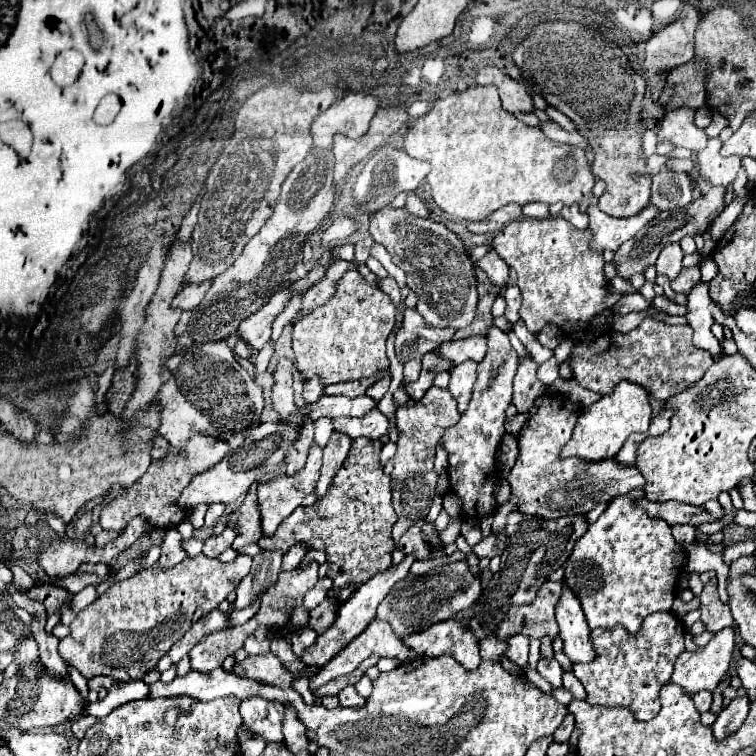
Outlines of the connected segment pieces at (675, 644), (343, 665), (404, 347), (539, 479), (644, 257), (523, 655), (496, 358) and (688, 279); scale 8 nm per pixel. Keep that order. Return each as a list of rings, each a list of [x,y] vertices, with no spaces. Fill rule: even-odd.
[[[671,611],[653,613],[645,619],[637,635],[629,635],[623,627],[615,627],[595,629],[591,639],[597,653],[595,659],[591,663],[573,667],[573,675],[583,683],[587,691],[587,703],[631,709],[633,717],[639,721],[653,719],[659,713],[659,689],[669,683],[673,663],[677,655],[685,651],[683,621]]]
[[[375,619],[359,637],[355,637],[345,649],[341,649],[315,677],[311,677],[309,689],[315,689],[335,677],[349,675],[369,655],[397,658],[401,662],[419,657],[413,649],[401,642],[387,621]]]
[[[415,307],[405,309],[405,321],[395,337],[395,351],[405,367],[405,379],[415,381],[421,371],[421,357],[437,349],[443,341],[451,341],[455,329],[431,327],[423,321]]]
[[[555,397],[551,401],[539,399],[537,405],[539,409],[531,417],[529,427],[519,435],[519,457],[511,473],[507,475],[507,481],[513,489],[511,499],[505,505],[497,507],[491,533],[501,533],[505,529],[505,519],[511,511],[515,511],[515,507],[527,515],[539,515],[543,519],[583,515],[589,513],[589,503],[597,505],[645,485],[643,475],[637,471],[637,467],[621,467],[615,465],[613,459],[597,463],[581,459],[557,459],[561,447],[571,435],[571,427],[575,425],[581,409],[567,397]]]
[[[711,187],[707,193],[699,195],[697,199],[691,201],[691,205],[687,207],[681,207],[681,209],[671,209],[671,211],[661,211],[659,215],[653,217],[653,221],[649,221],[639,233],[637,237],[633,237],[631,241],[623,243],[617,251],[615,251],[615,257],[613,257],[613,263],[615,263],[615,271],[617,271],[617,277],[625,279],[625,281],[631,281],[631,277],[635,273],[645,273],[645,269],[649,265],[653,265],[657,261],[657,255],[659,255],[659,249],[663,249],[663,245],[669,245],[669,243],[679,243],[685,235],[691,235],[695,237],[697,233],[701,235],[709,223],[725,209],[725,191],[721,187]]]
[[[513,635],[509,641],[509,651],[507,651],[507,657],[517,665],[517,667],[523,667],[527,665],[527,653],[529,653],[529,637],[525,635]]]
[[[497,327],[489,329],[487,347],[489,351],[477,367],[477,383],[467,411],[453,427],[445,429],[441,437],[441,445],[449,455],[447,475],[449,475],[451,491],[463,499],[463,513],[475,519],[493,513],[497,507],[493,495],[497,483],[495,451],[505,433],[505,409],[511,405],[513,377],[519,367],[519,357],[511,347],[507,333],[503,333],[501,329]]]
[[[691,267],[691,269],[683,269],[681,275],[671,281],[671,289],[675,293],[681,293],[681,295],[689,295],[691,289],[701,281],[701,273],[699,273],[699,267]]]

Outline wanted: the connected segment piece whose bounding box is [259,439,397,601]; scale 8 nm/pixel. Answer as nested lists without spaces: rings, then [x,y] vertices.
[[[355,439],[327,493],[311,507],[295,509],[281,521],[273,537],[259,539],[259,547],[265,551],[287,553],[295,543],[307,543],[311,549],[323,549],[331,563],[327,573],[333,579],[331,595],[337,595],[341,601],[349,599],[361,583],[391,567],[391,551],[395,549],[391,529],[397,515],[391,505],[389,477],[379,465],[381,447],[381,441]]]

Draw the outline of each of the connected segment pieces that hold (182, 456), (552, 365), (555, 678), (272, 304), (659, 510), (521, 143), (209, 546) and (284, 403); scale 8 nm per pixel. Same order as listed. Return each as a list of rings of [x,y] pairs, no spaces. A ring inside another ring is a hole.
[[[207,435],[191,437],[189,445],[183,451],[169,451],[167,459],[173,459],[173,465],[169,465],[167,459],[151,461],[149,469],[135,485],[131,485],[119,497],[115,497],[111,503],[107,503],[101,509],[99,525],[105,531],[121,533],[123,527],[127,527],[127,523],[131,519],[145,517],[147,523],[155,529],[167,531],[167,529],[177,527],[183,519],[187,519],[187,509],[179,509],[179,505],[175,505],[175,501],[179,499],[179,493],[189,485],[189,481],[191,481],[191,477],[195,477],[195,473],[205,473],[207,469],[211,469],[211,465],[217,465],[227,453],[229,453],[229,445],[221,439],[207,437]]]
[[[549,359],[547,363],[539,365],[537,377],[539,377],[539,381],[543,381],[545,387],[549,387],[559,377],[559,365],[557,365],[557,361],[555,359]]]
[[[539,659],[539,665],[537,665],[537,671],[541,677],[545,677],[553,689],[561,689],[563,687],[563,669],[561,665],[553,659],[553,661],[545,661],[545,659]]]
[[[285,287],[279,293],[275,293],[267,305],[263,305],[257,313],[249,315],[241,325],[237,335],[253,349],[261,349],[265,343],[271,341],[271,325],[287,309],[287,305],[293,301],[293,297],[301,295],[303,291],[293,291],[293,287]]]
[[[637,499],[635,505],[645,509],[645,513],[649,513],[649,517],[659,517],[659,519],[667,521],[669,525],[679,525],[679,523],[699,525],[699,523],[705,523],[705,521],[713,521],[711,515],[703,507],[685,505],[685,503],[679,503],[679,501],[653,503],[653,501],[647,501],[647,499]]]
[[[473,85],[445,99],[437,99],[433,107],[417,119],[415,129],[409,133],[409,145],[419,149],[405,151],[431,165],[431,173],[425,177],[431,187],[431,197],[437,207],[453,217],[463,221],[487,219],[507,203],[527,205],[539,201],[551,205],[563,201],[565,205],[581,203],[579,207],[583,211],[598,203],[598,198],[591,193],[595,177],[585,151],[571,149],[567,143],[555,143],[539,127],[529,127],[513,113],[507,113],[501,107],[495,85]],[[415,129],[419,141],[413,139]]]
[[[227,527],[221,535],[211,535],[207,541],[205,541],[205,547],[203,547],[203,555],[207,557],[219,557],[225,549],[231,547],[235,539],[235,531],[231,527]]]
[[[277,365],[275,369],[275,387],[273,387],[273,407],[285,419],[297,405],[293,403],[293,379],[291,379],[291,365]]]

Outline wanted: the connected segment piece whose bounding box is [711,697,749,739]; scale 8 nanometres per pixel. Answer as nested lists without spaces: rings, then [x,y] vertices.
[[[747,697],[733,699],[731,705],[721,711],[721,715],[717,717],[717,721],[711,727],[715,739],[725,739],[735,729],[739,729],[739,725],[743,725],[747,713],[749,713],[749,699]]]

